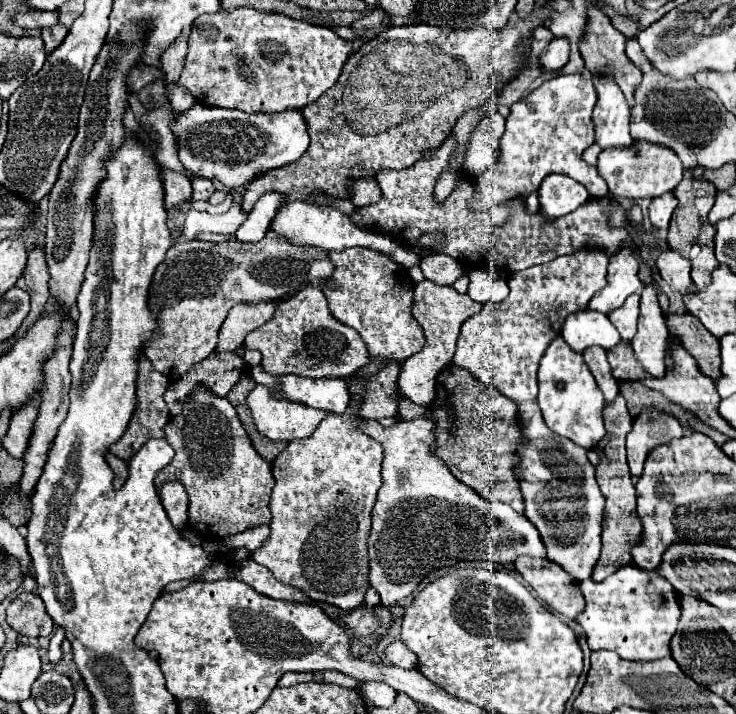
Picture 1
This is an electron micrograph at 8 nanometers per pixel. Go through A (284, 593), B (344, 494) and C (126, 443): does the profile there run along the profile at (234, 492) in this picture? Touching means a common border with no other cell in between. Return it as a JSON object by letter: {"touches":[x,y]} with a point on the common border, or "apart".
{"A":"apart","B":{"touches":[270,493]},"C":{"touches":[164,427]}}

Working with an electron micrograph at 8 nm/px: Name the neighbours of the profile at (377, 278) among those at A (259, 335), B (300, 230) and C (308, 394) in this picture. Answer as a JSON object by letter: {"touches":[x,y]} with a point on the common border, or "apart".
{"A":{"touches":[349,327]},"B":{"touches":[374,250]},"C":{"touches":[348,389]}}

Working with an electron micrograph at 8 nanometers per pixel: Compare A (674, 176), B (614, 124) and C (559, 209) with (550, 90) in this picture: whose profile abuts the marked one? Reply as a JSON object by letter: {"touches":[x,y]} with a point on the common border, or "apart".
{"A":{"touches":[603,179]},"B":{"touches":[594,108]},"C":{"touches":[560,173]}}

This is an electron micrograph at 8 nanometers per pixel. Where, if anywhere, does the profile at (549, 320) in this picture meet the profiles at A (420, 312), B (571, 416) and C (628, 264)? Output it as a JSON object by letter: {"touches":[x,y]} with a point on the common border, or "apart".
{"A":{"touches":[459,330]},"B":{"touches":[538,366]},"C":{"touches":[602,287]}}

